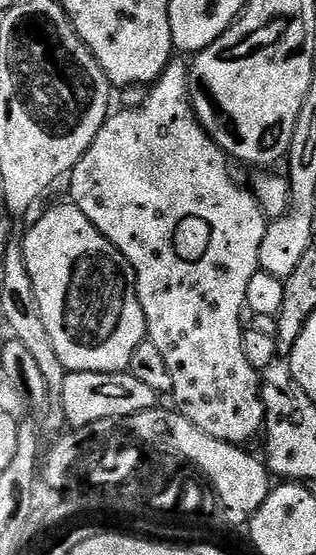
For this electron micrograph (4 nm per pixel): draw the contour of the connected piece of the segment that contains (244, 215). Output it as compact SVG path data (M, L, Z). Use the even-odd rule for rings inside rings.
M171 62L166 67L164 74L150 88L150 97L140 107L118 110L106 117L100 134L96 134L92 146L88 146L84 158L80 158L80 162L76 162L73 172L68 177L71 196L69 199L75 208L88 217L92 226L96 226L96 230L100 230L100 234L104 234L104 238L108 238L108 242L115 244L124 254L124 258L128 258L136 278L140 306L144 310L147 337L152 342L152 346L156 346L156 350L160 350L160 355L168 366L168 374L172 374L177 412L184 418L188 418L188 421L198 426L204 433L220 439L221 442L246 446L257 432L259 435L263 431L266 422L262 405L263 385L258 384L259 369L253 368L248 362L248 358L244 358L242 312L244 313L246 308L248 282L252 282L252 274L260 271L258 255L260 254L260 242L264 242L268 217L262 211L260 202L255 198L253 191L249 187L241 188L234 181L234 176L230 173L231 161L222 151L220 145L205 132L198 119L195 118L194 107L190 104L192 81L188 75L188 68L185 63L183 65L178 63Z

